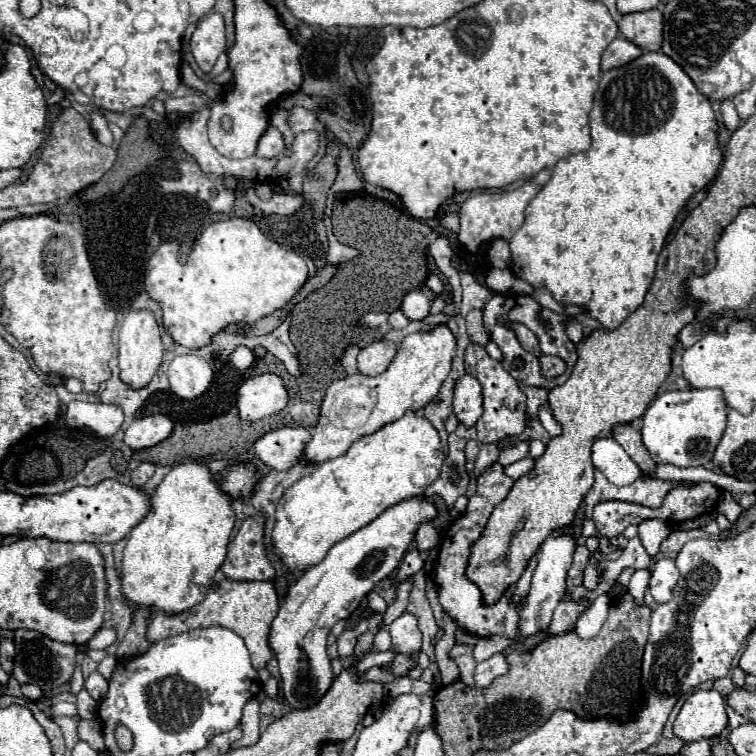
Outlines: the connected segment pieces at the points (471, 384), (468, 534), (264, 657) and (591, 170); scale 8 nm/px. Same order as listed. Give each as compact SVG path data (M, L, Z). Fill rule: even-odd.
M464 375L456 381L454 415L464 427L474 427L482 415L482 387L470 375Z
M496 461L492 463L480 477L478 477L478 489L476 495L470 497L466 511L452 523L452 527L446 531L446 537L440 545L438 551L438 561L436 561L436 587L438 587L438 601L444 607L444 611L468 633L474 633L478 637L490 637L490 635L498 635L498 637L508 637L508 639L516 639L520 637L520 617L518 611L524 605L524 599L520 599L518 603L512 603L508 595L500 597L494 605L486 605L482 599L482 591L480 587L476 587L476 583L472 583L466 575L466 567L468 567L468 557L470 557L470 547L474 545L474 541L480 539L486 521L492 513L492 509L502 503L508 495L508 491L512 489L514 479L510 479L504 473L504 467Z
M224 579L218 585L210 587L206 599L198 605L194 605L192 609L178 613L178 615L166 615L162 611L156 611L150 625L148 625L148 641L160 641L166 637L174 637L198 627L212 627L212 625L220 625L226 629L232 629L234 633L238 633L250 655L252 655L252 667L262 669L266 667L266 663L272 659L272 649L268 645L268 635L270 635L270 625L274 621L278 613L278 595L274 589L272 581L230 581Z
M646 51L642 57L634 59L632 63L624 65L624 67L616 67L612 71L606 71L602 75L600 87L596 91L594 97L594 107L590 111L590 129L592 129L592 147L584 153L576 153L570 157L560 159L554 169L552 169L552 177L550 181L540 189L540 193L528 203L524 215L524 225L514 233L514 237L510 239L510 251L512 251L512 263L510 269L516 277L528 281L532 287L546 287L554 299L562 305L580 305L588 309L588 315L598 319L606 329L616 329L618 325L624 323L624 319L636 311L636 307L642 305L644 295L654 279L654 271L656 271L656 259L664 247L666 235L676 219L676 215L682 211L682 207L688 203L688 199L698 193L700 189L704 189L706 185L712 183L712 179L716 177L720 163L722 163L722 151L718 147L718 123L716 123L716 115L710 107L710 101L698 91L698 87L694 85L694 81L682 71L680 65L676 65L668 55L664 55L662 51Z

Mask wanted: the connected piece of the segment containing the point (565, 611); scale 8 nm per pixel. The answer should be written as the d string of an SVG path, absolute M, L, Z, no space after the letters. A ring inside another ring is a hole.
M572 599L560 601L558 607L554 609L554 617L552 617L552 623L548 625L546 633L558 635L558 633L574 629L578 617L586 611L586 607L588 607L588 601L572 601Z

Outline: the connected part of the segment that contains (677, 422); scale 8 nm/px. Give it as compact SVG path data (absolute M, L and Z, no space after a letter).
M688 389L688 391L668 391L660 397L656 397L650 407L644 413L644 423L642 423L642 443L648 449L650 457L662 465L662 463L672 463L678 467L696 467L696 465L706 465L712 461L714 449L718 441L722 439L722 433L726 429L726 403L722 397L720 389Z

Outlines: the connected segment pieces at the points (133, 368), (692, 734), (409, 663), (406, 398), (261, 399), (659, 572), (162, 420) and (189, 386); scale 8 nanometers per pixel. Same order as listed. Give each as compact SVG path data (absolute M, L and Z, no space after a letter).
M148 309L126 311L122 327L120 327L120 357L118 357L122 381L126 381L134 389L144 387L158 371L162 355L164 355L164 345L160 339L160 325L158 325L154 313Z
M696 691L690 695L676 721L674 735L686 743L718 737L728 725L728 715L724 711L724 697L718 691Z
M396 655L394 657L394 661L390 663L390 667L388 667L388 671L392 673L392 675L396 675L396 677L404 677L404 675L408 675L408 671L412 669L412 667L416 667L418 663L416 661L412 661L410 657L406 657L406 655Z
M440 323L430 331L406 335L396 351L396 357L384 373L376 377L358 373L334 381L326 391L318 425L312 429L312 441L306 445L302 459L322 463L340 457L356 439L372 435L380 427L400 419L406 411L422 411L430 401L436 399L442 381L450 373L454 355L456 337L448 325Z
M262 373L258 377L244 379L238 395L238 415L244 421L258 421L262 417L274 415L288 403L288 391L282 377L276 373Z
M660 559L652 571L652 577L650 577L650 593L654 597L654 605L650 607L652 611L658 607L658 605L664 605L672 599L672 591L678 583L678 569L674 565L672 559Z
M150 415L148 419L138 419L134 421L126 433L124 433L124 443L138 451L146 447L154 447L156 443L164 441L172 433L172 421L164 415Z
M178 355L168 365L170 389L182 399L200 397L214 377L212 363L200 359L198 355Z

